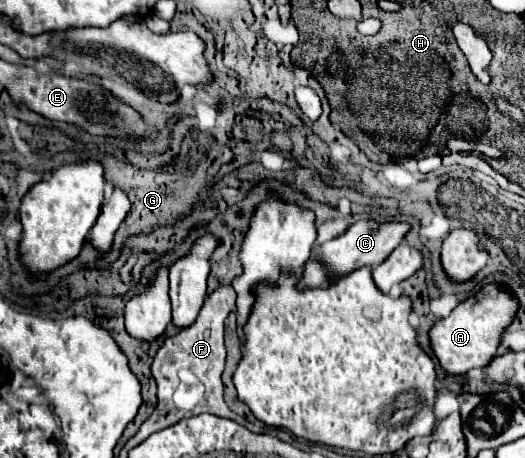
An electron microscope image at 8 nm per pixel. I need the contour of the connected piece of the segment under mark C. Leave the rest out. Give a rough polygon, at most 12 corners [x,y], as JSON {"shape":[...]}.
{"shape":[[363,220],[321,246],[301,284],[381,264],[411,230]]}

